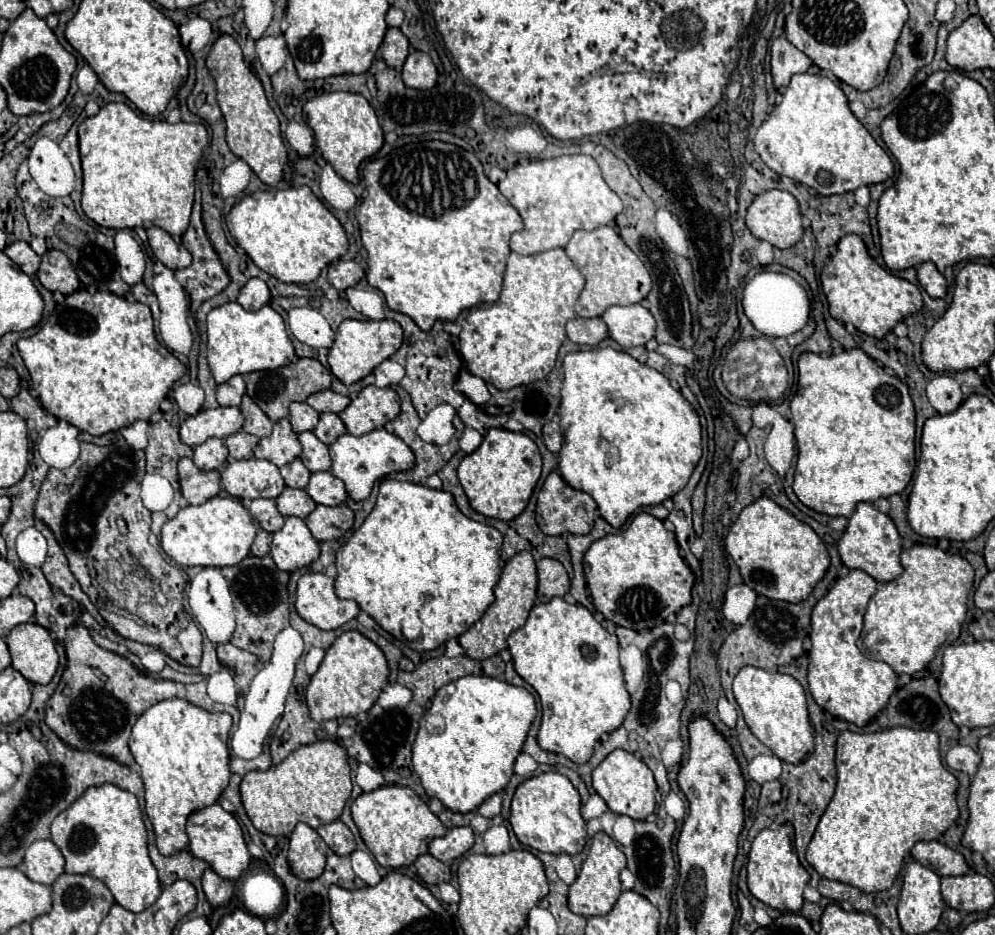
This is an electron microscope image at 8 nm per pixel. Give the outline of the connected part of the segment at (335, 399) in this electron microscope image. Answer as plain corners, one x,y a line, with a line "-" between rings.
325,389
325,391
317,391
313,395
309,395
307,403
317,411
317,413
341,413
349,403
351,399
341,395
341,393
335,393
331,389

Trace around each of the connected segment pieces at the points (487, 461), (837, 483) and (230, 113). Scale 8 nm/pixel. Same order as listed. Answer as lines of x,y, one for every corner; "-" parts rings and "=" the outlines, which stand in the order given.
493,427
483,437
483,443
459,463
457,473
475,511
483,513
485,517
511,521
527,507
541,475
542,465
539,447
531,437
527,437
525,433
513,433
=
851,349
851,351
841,351
839,355
829,355
829,357
821,357
815,353
803,353
799,357
799,385
803,387
803,395
795,395
791,401
791,421
794,424
794,435
797,447
797,461
795,464
793,491
799,497
799,501
803,505
807,505
809,509
815,509
819,513
825,515
843,515
843,517
851,517
851,513
855,511
855,505
861,501
867,503
875,503
879,497
891,497
895,493
901,493
915,471
916,458
915,458
915,408
914,403
909,397
909,389
907,385
893,375
887,375
883,371
883,367
875,365
875,361
865,355
861,349
=
221,35
207,57
207,69
211,77
215,79
217,100
223,117
227,121
227,143
231,151
247,161
247,165
255,171
255,175
275,187
283,177
283,167
288,161
288,152
281,139
279,119
275,111
269,107
269,101
265,97
263,85
257,75
251,73
251,69
245,65
241,47
231,35

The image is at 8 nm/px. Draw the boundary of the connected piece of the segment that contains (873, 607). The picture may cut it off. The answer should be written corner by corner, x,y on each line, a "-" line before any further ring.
913,545
909,549
903,549
900,560
905,569
903,575
889,583
879,583
877,593
867,605
861,641
871,659
887,663
897,675
915,675
929,665
941,645
953,643
959,637
961,625
967,615
967,595
973,587
974,569
967,559
959,555
949,555
947,551
941,551
933,545

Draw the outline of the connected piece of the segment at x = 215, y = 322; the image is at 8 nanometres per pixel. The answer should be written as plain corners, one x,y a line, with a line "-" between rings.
239,303
215,307
207,315
207,337
207,361
217,383
225,383
233,375
277,369
297,361
283,317
269,305
263,305
259,311
245,311

